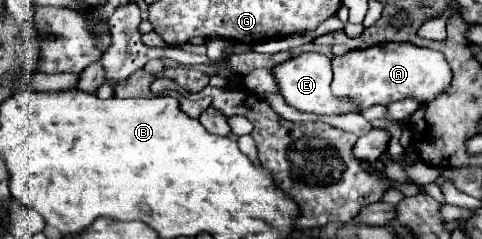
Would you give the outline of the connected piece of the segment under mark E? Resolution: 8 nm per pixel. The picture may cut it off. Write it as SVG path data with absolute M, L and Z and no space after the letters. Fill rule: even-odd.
M303 53L295 59L285 61L283 65L271 69L273 75L277 77L279 89L283 99L287 101L287 105L299 109L299 111L307 111L307 113L317 113L317 115L345 115L345 113L359 113L363 115L367 121L375 121L375 119L385 119L387 109L383 105L377 107L369 107L369 109L357 109L349 99L341 99L335 97L331 93L331 79L333 79L333 71L331 71L331 59L319 53Z

